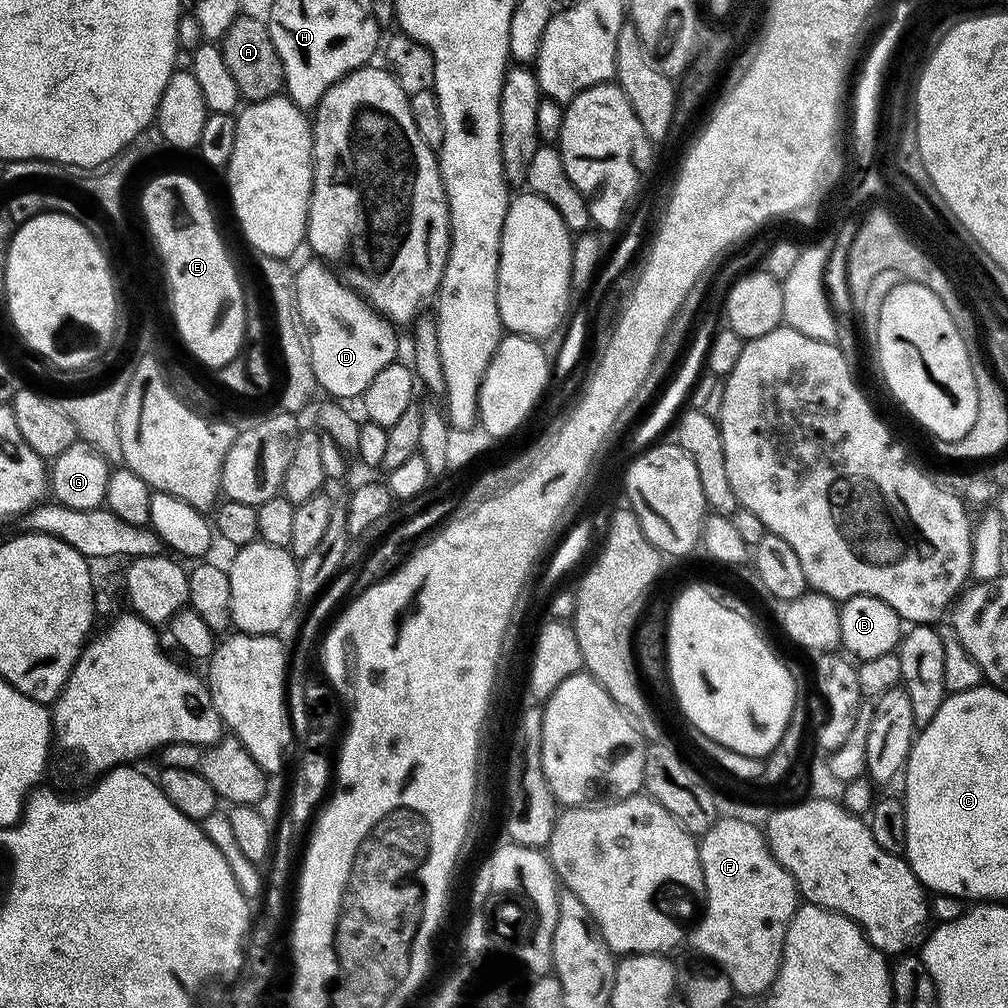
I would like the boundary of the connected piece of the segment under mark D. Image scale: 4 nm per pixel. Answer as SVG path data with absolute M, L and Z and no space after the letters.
M309 259L309 264L295 269L296 273L296 310L303 327L306 329L306 343L314 378L321 389L328 391L329 397L340 402L349 402L363 397L366 386L374 382L374 377L386 366L397 363L396 332L392 321L384 319L367 300L349 288L329 265L319 259Z

